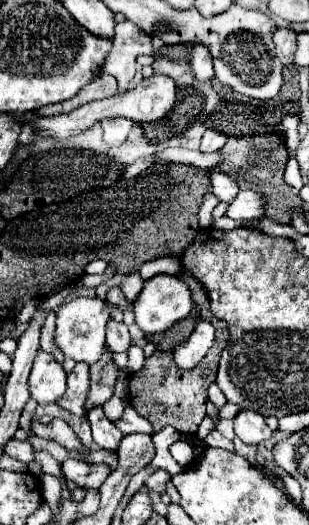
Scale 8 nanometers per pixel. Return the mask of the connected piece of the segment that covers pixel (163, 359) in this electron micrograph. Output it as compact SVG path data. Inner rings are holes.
M186 270L180 272L180 278L188 284L190 292L192 292L192 300L194 304L200 308L200 314L214 322L216 326L216 342L212 346L212 350L202 358L202 362L192 368L192 370L180 370L172 358L172 352L160 352L156 350L150 358L144 360L142 370L134 372L128 382L130 382L130 390L128 390L128 398L130 404L136 408L136 412L144 418L148 418L154 426L154 432L162 430L166 424L174 426L180 434L196 434L198 424L202 422L202 418L206 416L206 402L208 402L208 386L216 380L216 370L218 370L218 360L220 354L228 342L228 328L226 322L218 320L216 316L212 316L210 306L208 306L208 296L202 288L202 284L188 274Z

